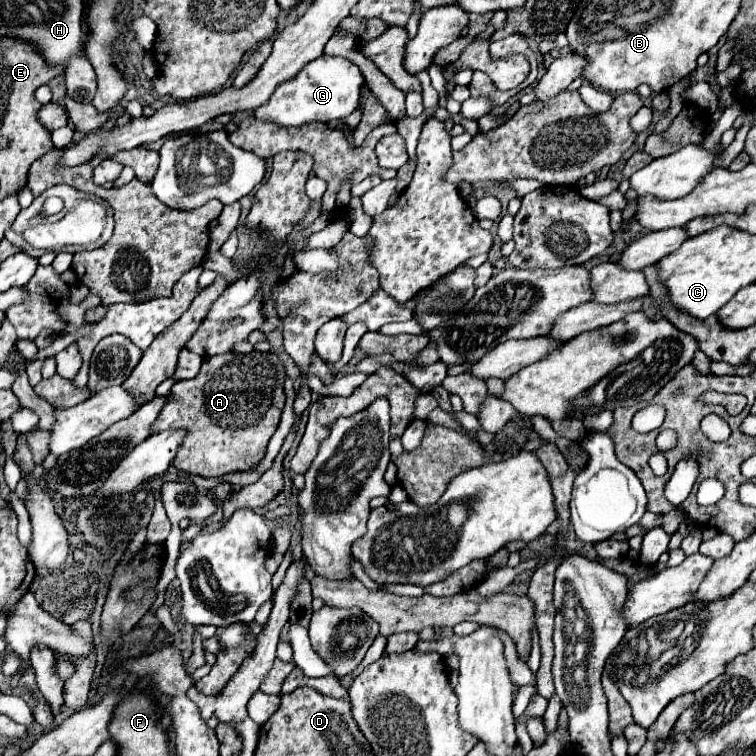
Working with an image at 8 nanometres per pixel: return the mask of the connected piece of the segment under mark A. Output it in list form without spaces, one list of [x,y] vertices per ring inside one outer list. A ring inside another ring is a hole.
[[[256,350],[248,354],[216,354],[202,362],[202,368],[196,378],[180,380],[172,386],[166,398],[166,406],[156,418],[150,436],[164,430],[186,430],[184,442],[178,446],[178,452],[172,460],[172,466],[176,470],[198,474],[204,478],[220,478],[234,472],[246,472],[264,458],[266,446],[278,428],[284,400],[284,366],[276,354]]]

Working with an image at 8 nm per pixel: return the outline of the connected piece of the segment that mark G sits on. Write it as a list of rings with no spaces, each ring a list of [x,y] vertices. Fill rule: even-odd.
[[[320,56],[306,64],[294,80],[278,86],[268,104],[254,110],[260,120],[272,120],[280,126],[302,126],[306,122],[344,120],[358,108],[364,76],[356,64],[338,56]]]

